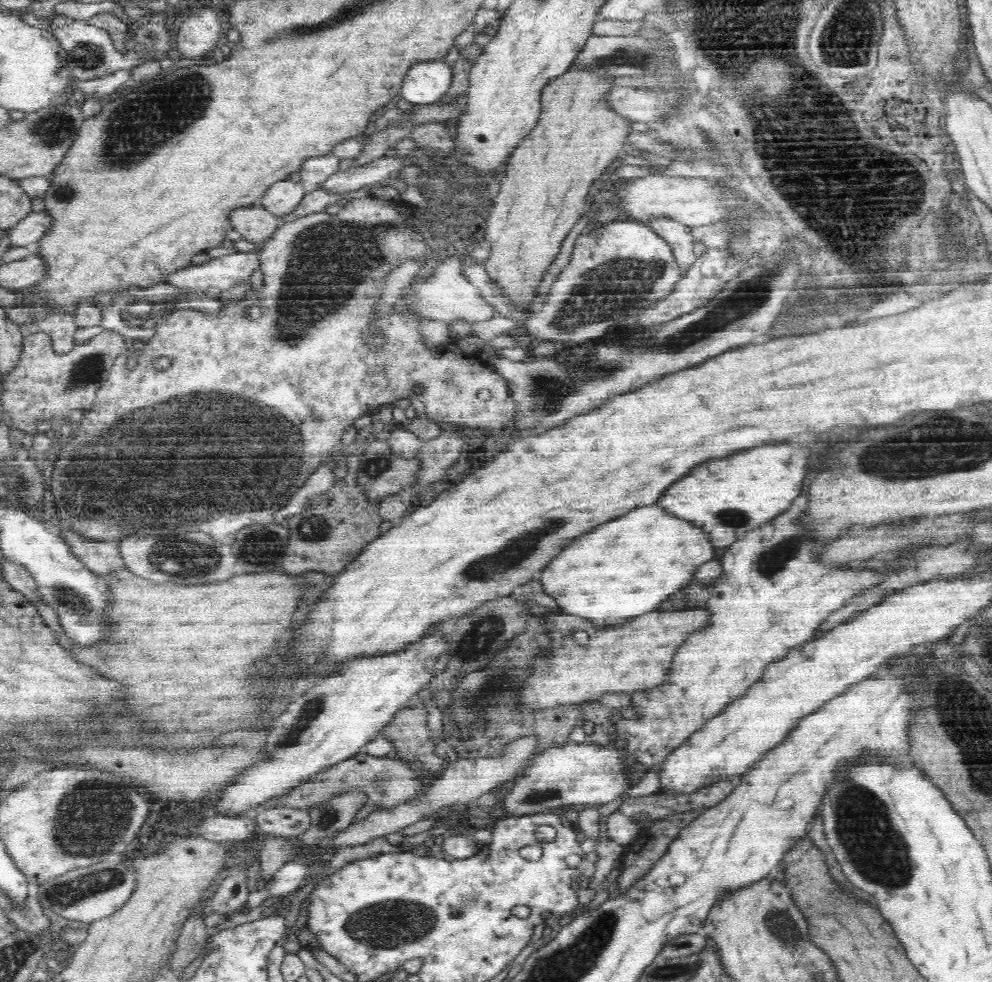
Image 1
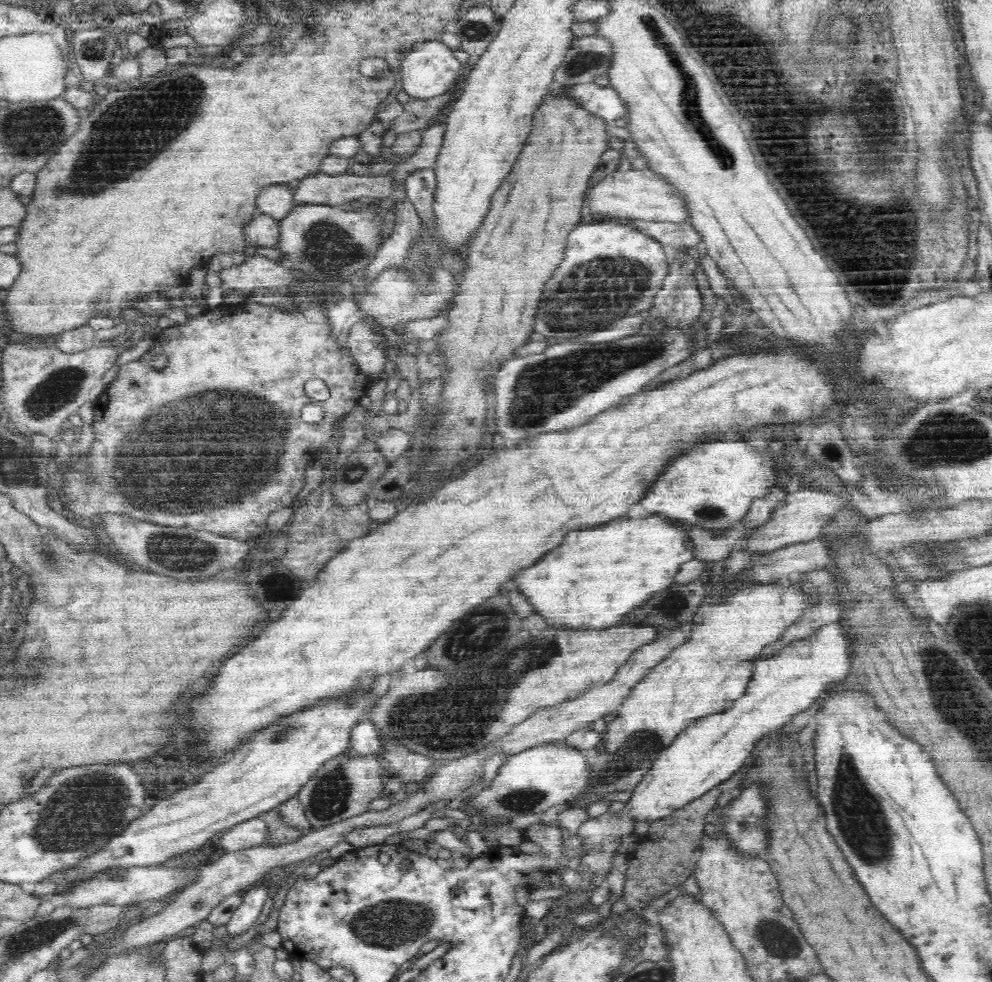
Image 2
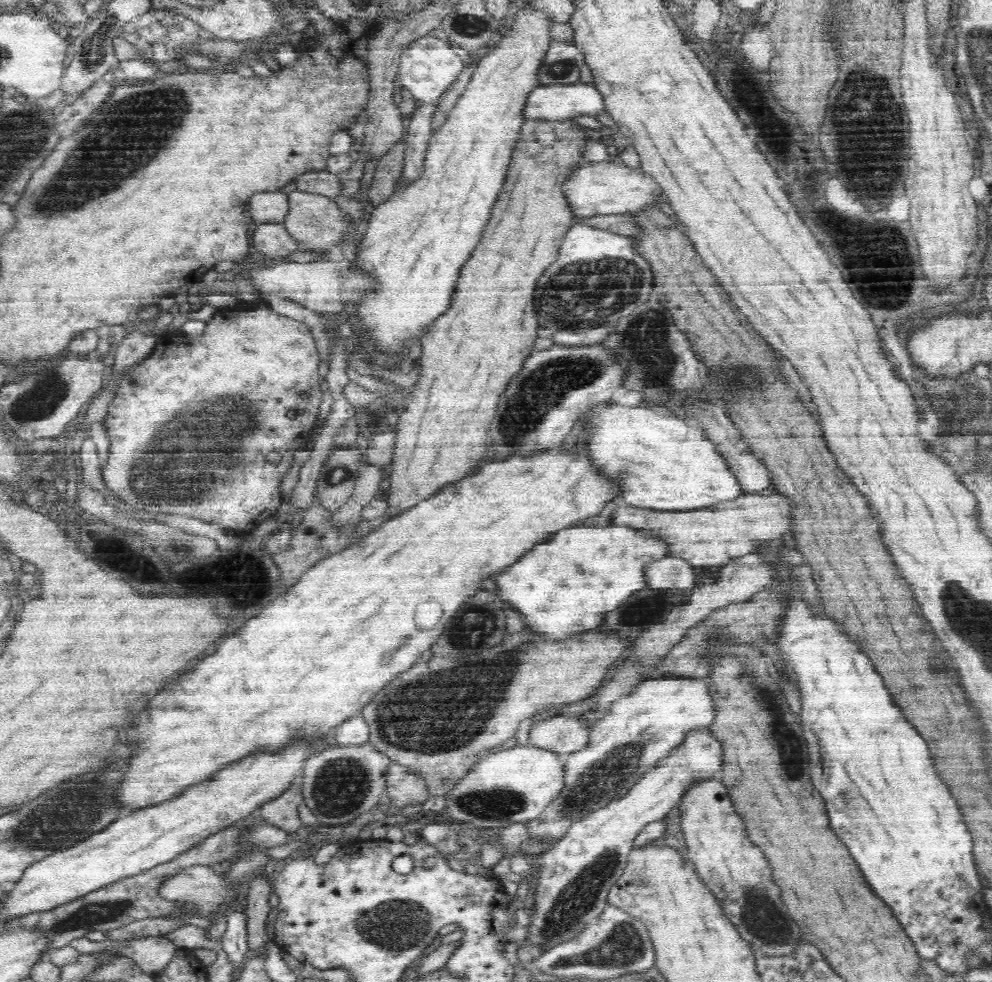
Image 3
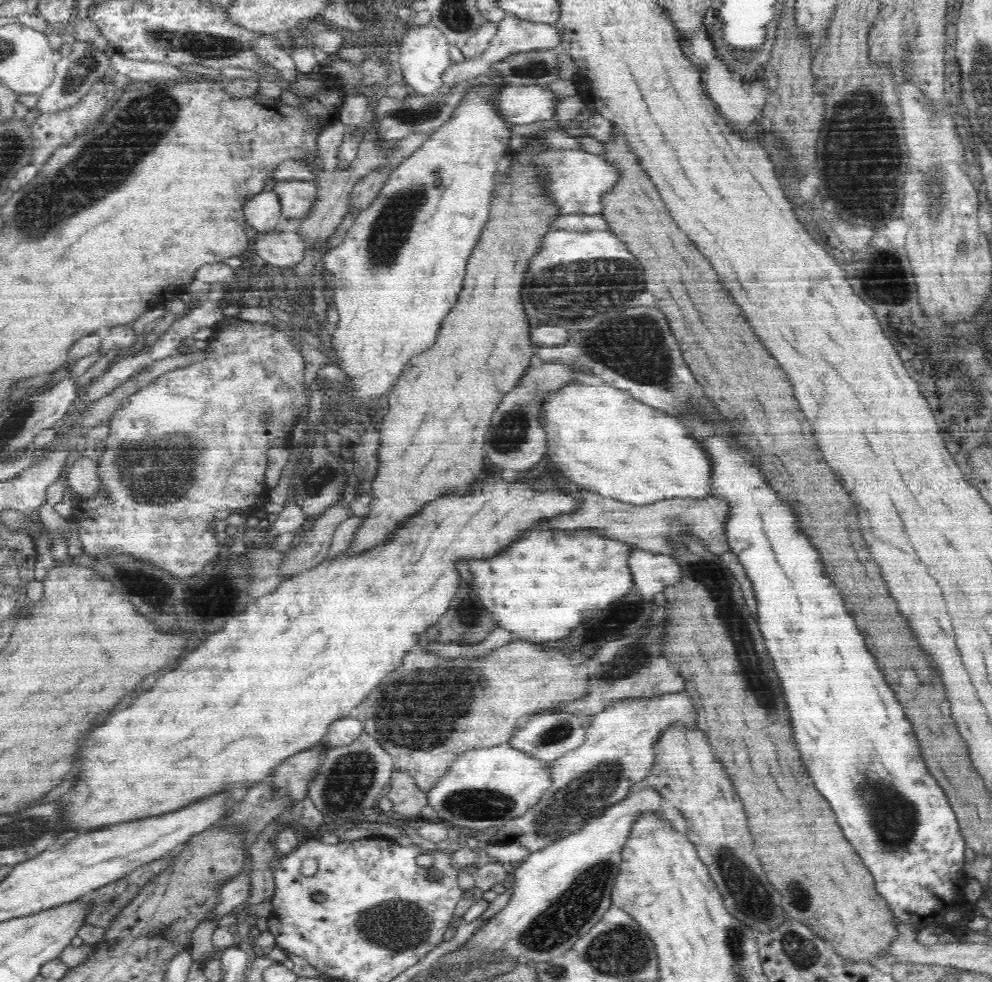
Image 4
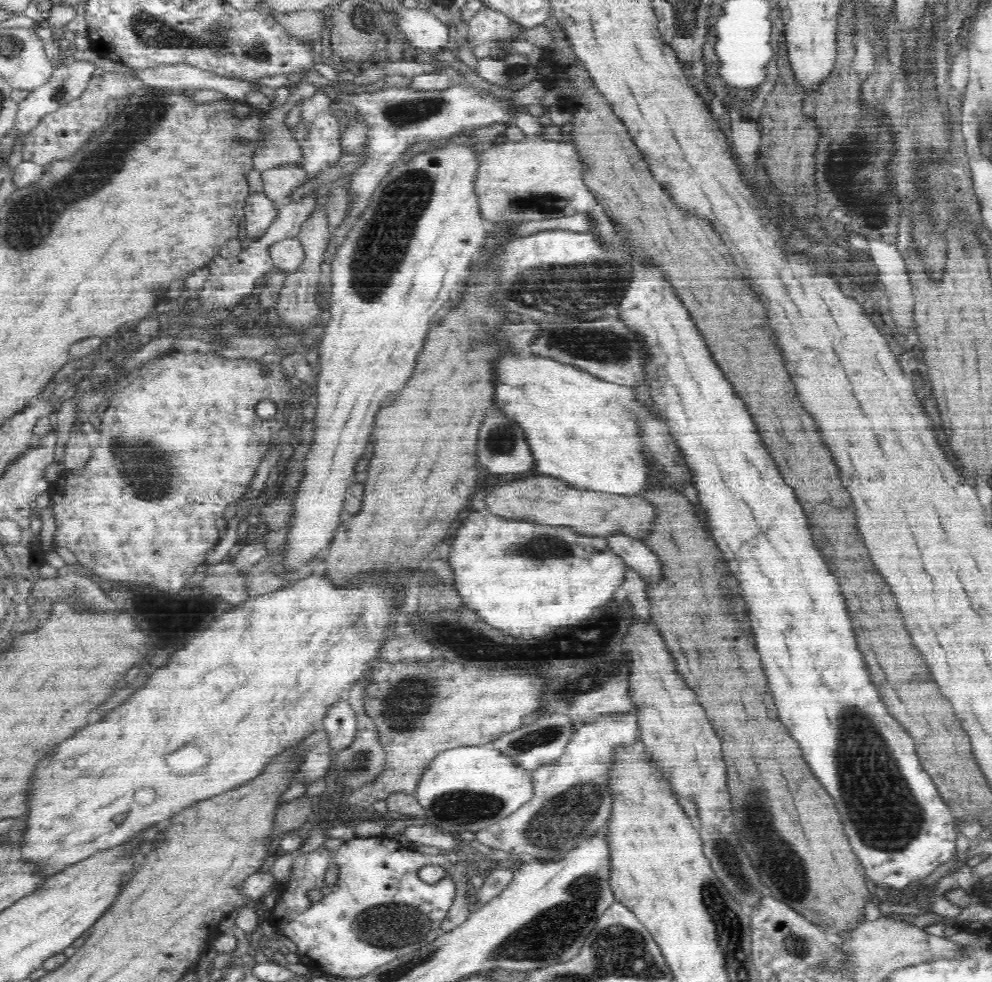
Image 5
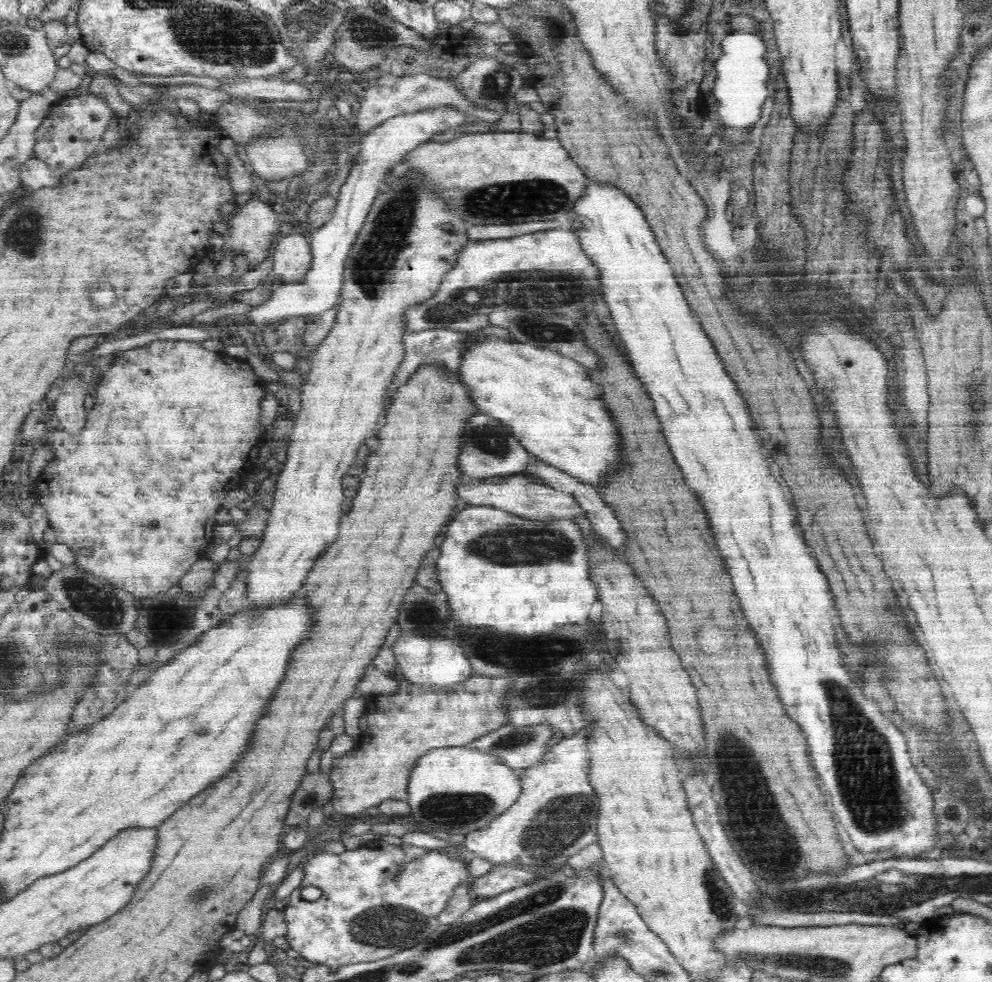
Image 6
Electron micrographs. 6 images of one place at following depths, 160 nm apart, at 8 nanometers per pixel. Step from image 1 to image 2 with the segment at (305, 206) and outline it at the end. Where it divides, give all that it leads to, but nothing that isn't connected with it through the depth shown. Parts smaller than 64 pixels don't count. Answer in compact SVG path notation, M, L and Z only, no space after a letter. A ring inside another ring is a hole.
M318 172L302 180L293 191L296 203L328 204L332 207L362 197L376 200L391 197L390 174L381 177L356 176L354 173L330 175Z

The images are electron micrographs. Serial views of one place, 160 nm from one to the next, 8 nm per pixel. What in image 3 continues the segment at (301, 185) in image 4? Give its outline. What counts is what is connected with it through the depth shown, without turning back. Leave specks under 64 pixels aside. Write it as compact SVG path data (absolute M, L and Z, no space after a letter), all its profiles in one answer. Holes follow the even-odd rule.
M300 189L290 192L287 196L289 210L282 223L291 235L301 242L303 248L324 251L330 246L340 245L351 240L350 235L354 231L348 223L351 219L344 217L334 199L317 192L304 192Z

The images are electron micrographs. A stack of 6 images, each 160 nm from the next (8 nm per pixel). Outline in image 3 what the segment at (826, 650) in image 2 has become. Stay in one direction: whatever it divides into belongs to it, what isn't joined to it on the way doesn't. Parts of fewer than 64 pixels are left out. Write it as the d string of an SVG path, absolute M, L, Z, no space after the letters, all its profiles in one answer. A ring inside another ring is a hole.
M708 730L692 731L686 742L681 744L658 768L648 771L640 780L621 798L612 800L599 811L590 813L582 820L575 822L568 832L552 846L545 846L544 850L531 857L532 866L536 868L536 888L534 888L534 906L530 910L530 921L526 930L527 935L519 945L530 944L540 948L554 948L574 940L589 924L594 923L609 905L608 895L611 888L622 876L628 854L635 846L638 833L652 820L665 816L680 802L684 788L696 778L714 776L714 772L721 768L722 748L720 744L708 734Z

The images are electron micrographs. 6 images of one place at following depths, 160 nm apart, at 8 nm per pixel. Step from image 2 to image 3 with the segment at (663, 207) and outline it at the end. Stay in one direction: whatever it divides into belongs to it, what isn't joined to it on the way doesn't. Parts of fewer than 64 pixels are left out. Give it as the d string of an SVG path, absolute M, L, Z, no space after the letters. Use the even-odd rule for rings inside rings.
M612 158L608 161L601 162L578 162L570 176L566 178L564 186L562 186L562 192L570 204L570 210L572 210L572 216L594 216L594 215L622 215L629 211L640 211L645 205L649 203L657 202L658 195L663 195L660 187L656 184L656 181L652 180L647 173L642 170L630 170L624 167L622 164L616 164L612 161Z

